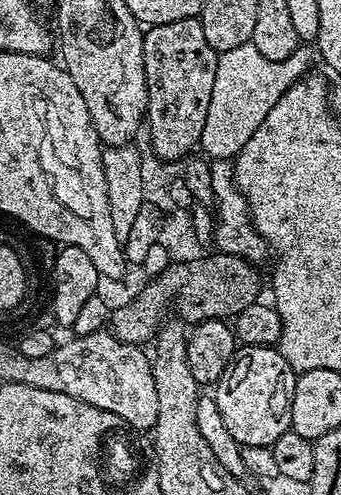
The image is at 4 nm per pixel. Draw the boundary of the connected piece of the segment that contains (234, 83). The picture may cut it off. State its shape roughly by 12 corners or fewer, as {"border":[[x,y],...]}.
{"border":[[248,43],[219,55],[198,143],[233,159],[311,47],[270,61]]}

